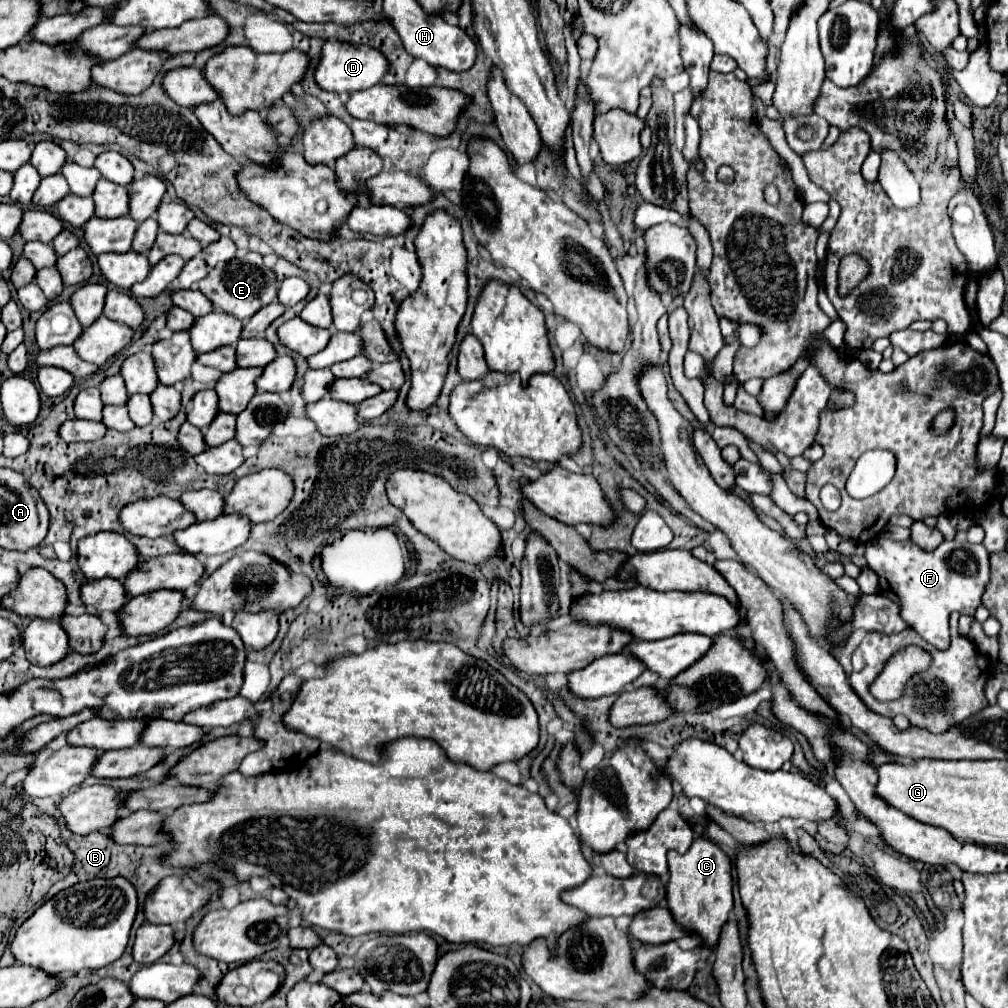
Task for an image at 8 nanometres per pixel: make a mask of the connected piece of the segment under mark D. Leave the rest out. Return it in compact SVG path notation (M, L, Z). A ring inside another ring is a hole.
M328 40L322 46L322 54L320 54L320 62L316 66L314 72L314 80L322 90L328 92L336 92L336 94L344 94L344 92L356 92L356 90L366 90L374 84L378 84L378 80L388 72L388 60L374 48L366 46L366 44L344 44L338 40Z

